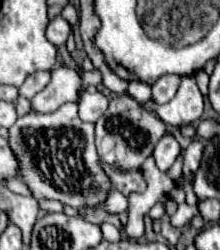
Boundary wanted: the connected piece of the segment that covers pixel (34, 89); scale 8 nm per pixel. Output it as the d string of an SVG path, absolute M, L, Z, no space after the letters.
M37 71L37 73L33 73L33 75L19 87L19 93L21 93L23 97L27 97L27 99L33 99L39 91L43 91L43 87L47 87L49 79L51 79L51 73L49 73L49 71Z

